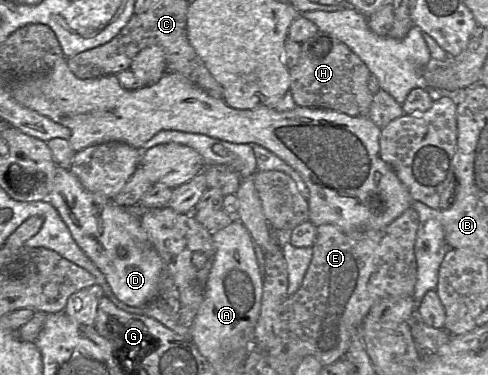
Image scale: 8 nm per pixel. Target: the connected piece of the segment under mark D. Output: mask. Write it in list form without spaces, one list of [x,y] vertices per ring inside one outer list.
[[[58,165],[47,201],[58,211],[78,246],[103,273],[107,284],[119,301],[131,307],[142,307],[155,298],[164,271],[164,262],[142,228],[140,218],[128,212],[127,207],[114,203],[112,198],[86,190],[70,169]]]

